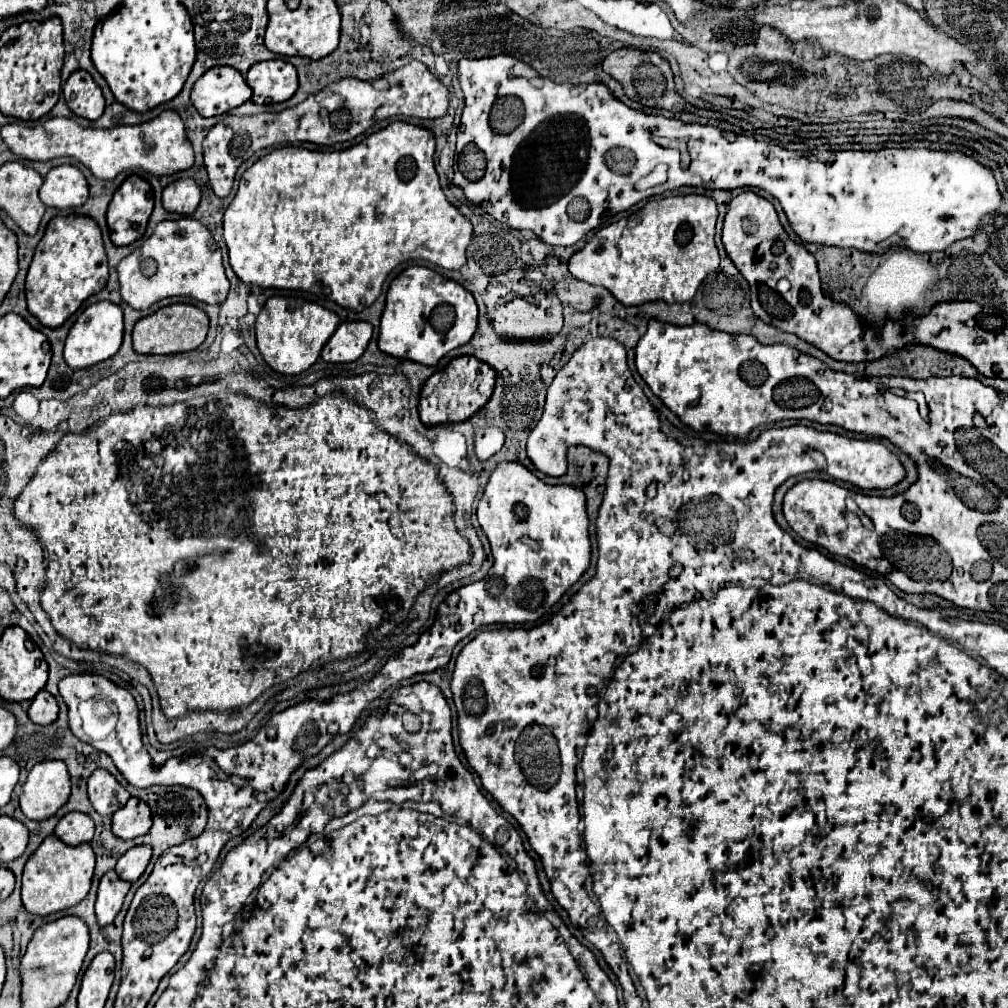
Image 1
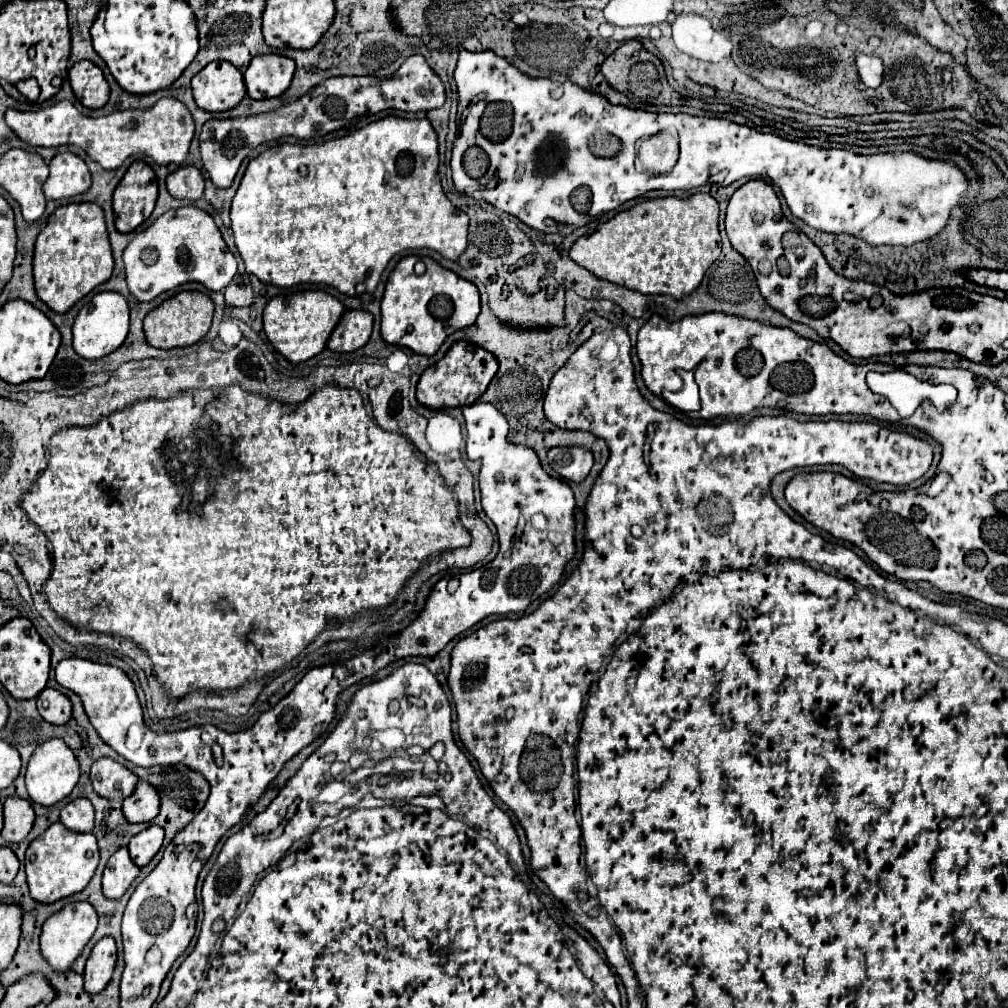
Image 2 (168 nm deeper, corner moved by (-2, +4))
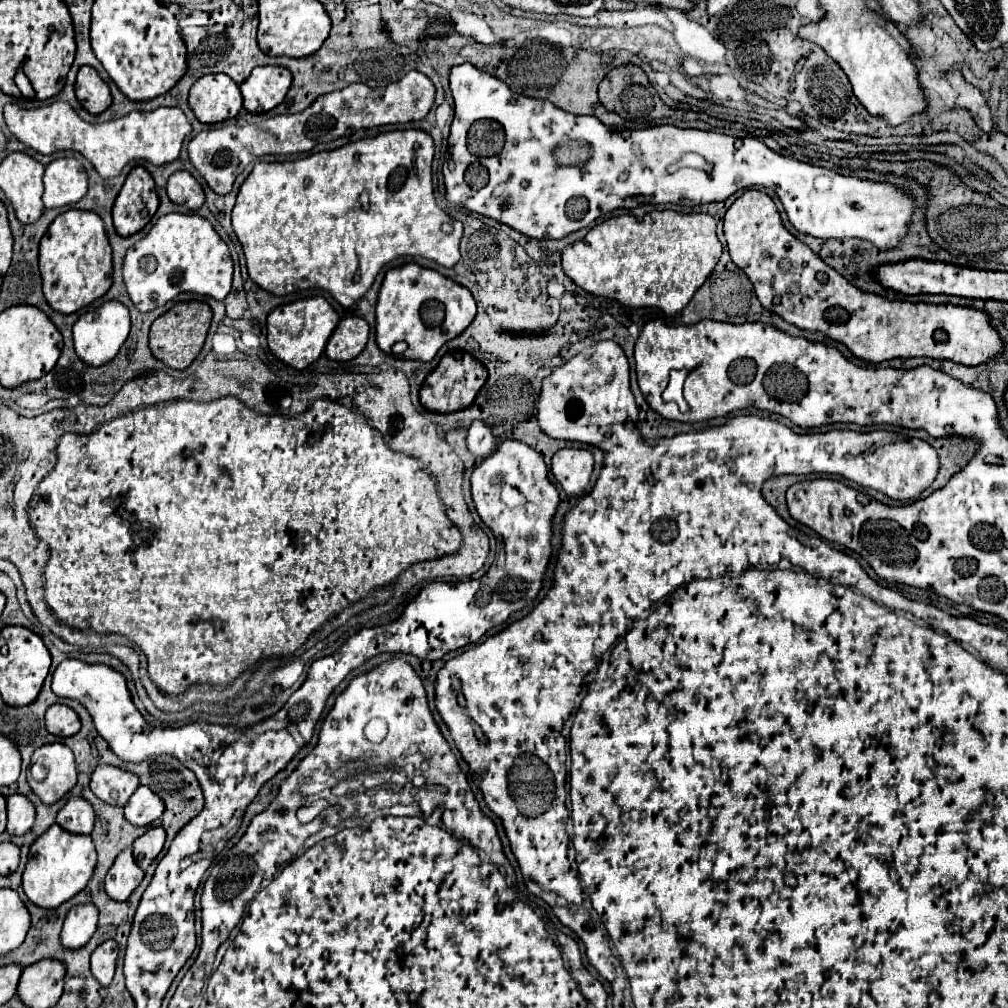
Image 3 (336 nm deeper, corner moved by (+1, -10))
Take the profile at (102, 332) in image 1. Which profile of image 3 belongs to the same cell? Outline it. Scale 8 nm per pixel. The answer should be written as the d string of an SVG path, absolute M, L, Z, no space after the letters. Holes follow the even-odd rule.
M105 302L99 310L95 312L85 312L75 324L73 324L73 342L75 342L75 352L77 356L89 364L89 366L103 366L109 360L115 358L123 342L127 340L129 334L129 310L121 302Z

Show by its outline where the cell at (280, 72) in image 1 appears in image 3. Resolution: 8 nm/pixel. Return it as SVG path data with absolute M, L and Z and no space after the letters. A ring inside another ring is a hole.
M257 66L241 84L243 106L251 114L269 112L279 106L291 86L291 72L281 66Z

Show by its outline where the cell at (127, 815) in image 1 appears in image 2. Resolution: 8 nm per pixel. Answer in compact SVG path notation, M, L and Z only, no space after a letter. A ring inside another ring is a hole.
M140 780L136 784L136 790L132 792L132 796L128 796L124 800L124 806L122 806L124 816L132 824L152 822L158 816L158 808L160 808L158 792L152 784L148 784L144 780Z

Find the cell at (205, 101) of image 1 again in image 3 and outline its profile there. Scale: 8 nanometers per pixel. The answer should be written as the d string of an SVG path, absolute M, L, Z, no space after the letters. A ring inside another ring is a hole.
M207 74L191 86L189 106L199 122L215 124L235 118L243 108L243 98L239 86L229 76Z

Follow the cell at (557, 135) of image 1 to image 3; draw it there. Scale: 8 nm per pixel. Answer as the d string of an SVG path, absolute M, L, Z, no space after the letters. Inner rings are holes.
M459 64L451 68L451 92L455 100L455 118L451 124L449 148L455 168L451 172L453 178L447 178L447 198L535 240L561 240L571 232L587 228L599 216L617 208L637 208L639 196L649 196L655 204L695 206L723 202L737 190L763 186L779 196L789 222L801 234L825 240L863 238L885 252L893 250L907 236L917 208L909 190L897 188L889 182L841 176L835 170L781 156L755 138L735 138L691 128L683 130L667 124L647 130L615 130L601 124L597 116L575 116L565 110L557 110L551 102L517 96L505 82L477 70L473 64ZM471 124L473 128L469 130ZM499 124L505 130L505 138ZM493 140L499 140L501 144L505 140L501 154L497 154L495 146L489 144ZM567 142L589 144L589 160L571 166L561 164L555 152ZM469 150L477 156L489 156L483 158L483 166L489 170L489 182L477 192L465 186L465 166L473 162L473 154ZM687 152L701 154L713 166L707 180L699 178L697 182L697 176L693 174L695 180L689 182L689 172L667 172L669 164L681 160ZM575 196L589 200L589 212L583 220L569 220L565 214L567 200Z

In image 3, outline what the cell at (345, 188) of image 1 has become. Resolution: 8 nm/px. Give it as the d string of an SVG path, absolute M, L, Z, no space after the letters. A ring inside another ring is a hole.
M393 130L393 132L383 132L371 138L361 138L357 142L345 144L337 150L329 150L329 152L319 152L319 154L311 154L307 158L301 160L293 160L293 162L259 162L255 164L253 172L247 176L247 180L241 184L239 194L237 194L237 202L233 208L233 230L243 246L245 258L247 258L247 268L249 268L249 278L263 290L275 294L275 296L285 296L285 294L293 294L299 290L325 290L329 292L341 306L349 308L353 306L359 298L365 296L365 292L371 288L373 280L377 278L377 274L381 272L381 268L385 264L389 264L391 260L399 258L399 256L423 256L427 260L435 260L437 264L445 266L445 268L453 268L461 254L459 254L459 242L461 242L461 222L449 218L435 202L435 194L433 194L433 182L431 182L431 162L433 162L433 140L429 134L425 134L423 130ZM443 222L451 222L453 224L453 232L445 234L441 230Z

